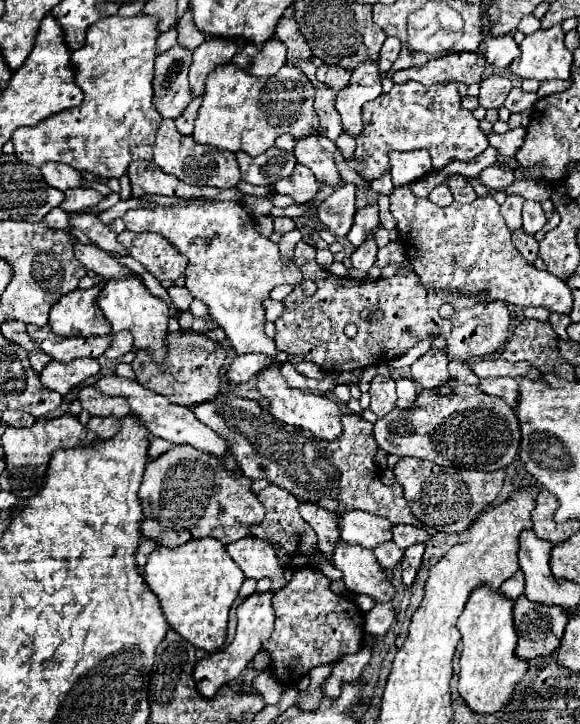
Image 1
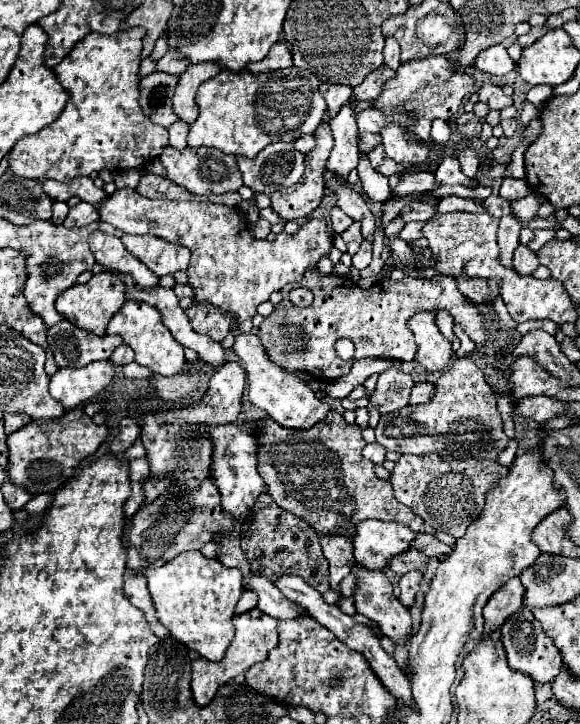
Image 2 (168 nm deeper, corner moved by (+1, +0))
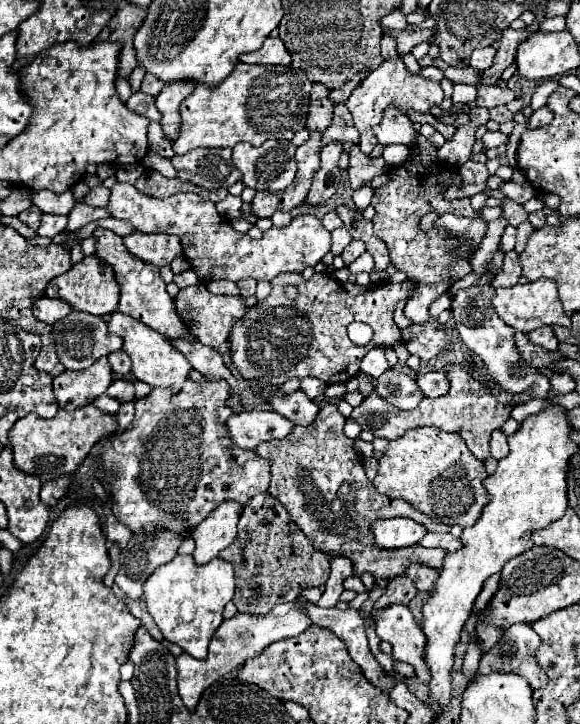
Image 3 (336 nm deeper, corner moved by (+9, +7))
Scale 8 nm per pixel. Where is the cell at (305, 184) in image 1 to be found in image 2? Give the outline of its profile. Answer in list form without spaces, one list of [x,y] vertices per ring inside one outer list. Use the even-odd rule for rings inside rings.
[[[322,122],[314,132],[314,136],[316,145],[306,155],[302,184],[294,184],[294,188],[286,188],[270,194],[272,210],[280,216],[282,222],[308,216],[318,208],[324,196],[323,169],[334,146],[332,130],[328,122]]]

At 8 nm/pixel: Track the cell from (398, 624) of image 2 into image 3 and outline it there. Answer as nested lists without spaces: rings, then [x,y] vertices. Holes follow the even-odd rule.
[[[388,605],[378,609],[374,613],[374,619],[378,637],[394,647],[394,657],[398,661],[410,663],[422,683],[428,683],[430,673],[424,665],[426,635],[414,621],[410,609],[406,605]]]

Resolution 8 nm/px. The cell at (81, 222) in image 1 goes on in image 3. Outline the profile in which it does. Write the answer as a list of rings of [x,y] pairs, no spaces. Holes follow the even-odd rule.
[[[96,229],[92,233],[92,237],[96,239],[96,255],[104,265],[110,265],[116,273],[116,281],[120,285],[120,305],[118,311],[150,325],[154,331],[162,333],[168,339],[180,337],[184,333],[184,323],[176,313],[174,307],[174,299],[166,293],[166,283],[160,277],[160,269],[156,265],[144,263],[142,259],[134,257],[132,253],[128,253],[128,249],[122,243],[122,237],[118,237],[112,231],[106,229]]]

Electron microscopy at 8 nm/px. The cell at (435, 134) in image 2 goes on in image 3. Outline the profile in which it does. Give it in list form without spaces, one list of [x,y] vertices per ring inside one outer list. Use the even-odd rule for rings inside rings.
[[[390,107],[382,119],[382,123],[378,123],[374,127],[374,135],[378,137],[380,145],[392,145],[392,143],[402,143],[412,147],[416,141],[416,131],[412,127],[412,121],[398,113],[394,107]]]

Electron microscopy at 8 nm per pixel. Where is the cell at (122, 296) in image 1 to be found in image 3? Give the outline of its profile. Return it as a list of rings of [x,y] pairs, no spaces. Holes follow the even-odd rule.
[[[114,313],[110,315],[108,321],[108,329],[110,333],[122,337],[124,341],[124,351],[130,355],[132,359],[132,373],[136,379],[146,381],[152,387],[172,387],[174,391],[178,391],[182,387],[182,383],[188,379],[188,371],[192,369],[186,361],[186,357],[174,349],[170,345],[170,341],[166,341],[160,333],[154,333],[148,325],[142,325],[142,321],[134,321],[132,317],[126,317],[124,313]]]

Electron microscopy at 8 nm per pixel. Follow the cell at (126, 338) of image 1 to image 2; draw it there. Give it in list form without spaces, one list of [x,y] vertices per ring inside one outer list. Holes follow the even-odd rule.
[[[122,344],[122,346],[114,352],[114,356],[110,356],[110,360],[112,360],[114,364],[124,366],[124,364],[128,364],[128,362],[134,362],[134,352]]]

